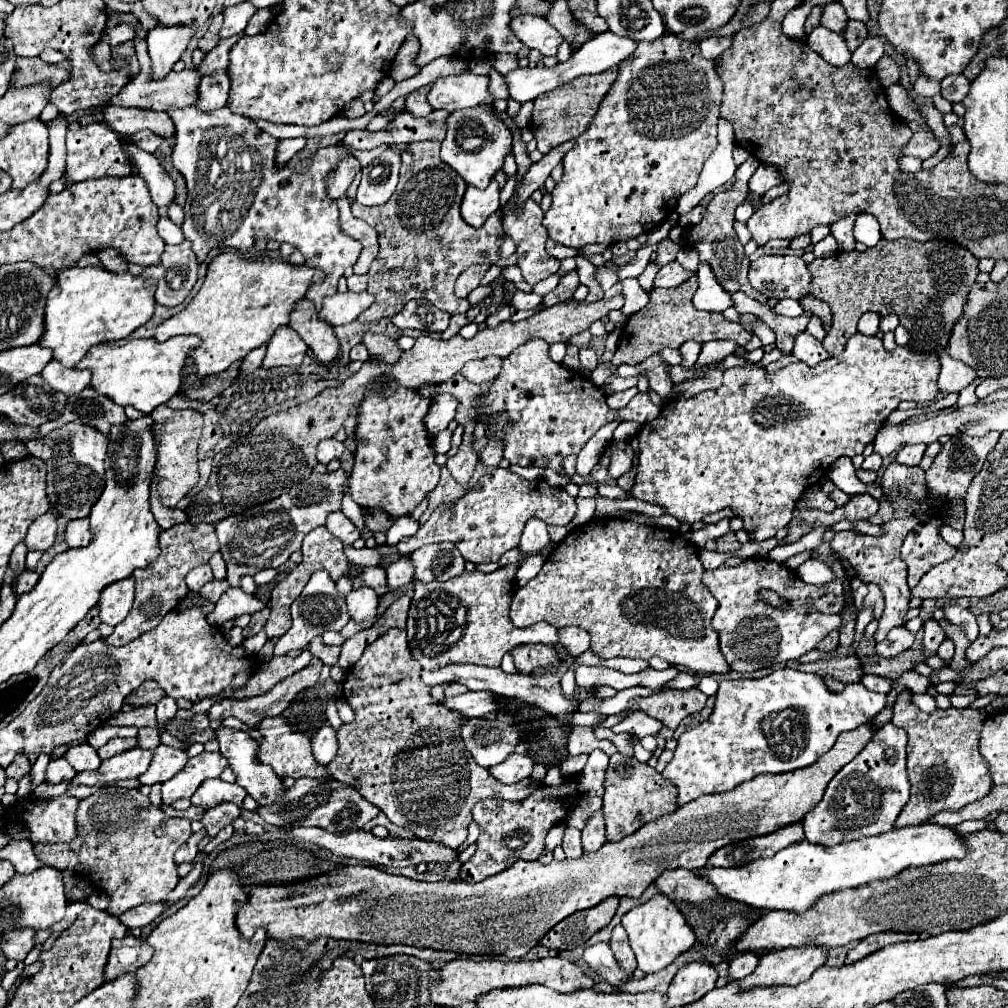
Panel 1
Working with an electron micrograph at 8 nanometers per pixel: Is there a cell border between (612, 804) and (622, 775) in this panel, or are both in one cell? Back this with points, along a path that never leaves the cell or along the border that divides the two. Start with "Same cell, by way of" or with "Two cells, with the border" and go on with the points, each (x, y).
Same cell, by way of (615, 792)

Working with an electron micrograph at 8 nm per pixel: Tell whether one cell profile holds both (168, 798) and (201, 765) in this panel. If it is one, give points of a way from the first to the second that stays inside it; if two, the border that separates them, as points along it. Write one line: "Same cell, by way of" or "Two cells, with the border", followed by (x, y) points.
Same cell, by way of (184, 782)

